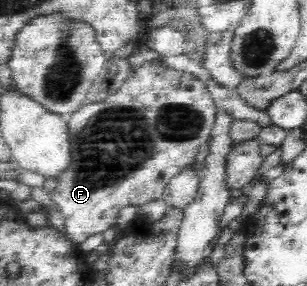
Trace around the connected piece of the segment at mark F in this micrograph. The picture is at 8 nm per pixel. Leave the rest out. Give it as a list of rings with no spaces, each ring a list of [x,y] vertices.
[[[157,60],[148,61],[141,67],[138,67],[138,69],[132,71],[128,79],[122,84],[122,87],[120,87],[114,95],[110,95],[110,97],[107,97],[104,101],[96,103],[86,101],[80,106],[80,109],[75,111],[67,122],[70,135],[72,163],[57,179],[57,186],[55,189],[50,191],[52,201],[57,204],[60,213],[64,216],[63,233],[66,234],[66,237],[70,238],[74,244],[80,245],[91,235],[104,233],[104,231],[108,231],[110,227],[116,227],[119,211],[123,207],[127,205],[144,205],[144,203],[148,203],[148,201],[163,199],[166,185],[168,185],[176,175],[184,173],[185,168],[195,163],[196,155],[198,155],[200,147],[209,139],[214,125],[216,108],[215,98],[212,97],[209,88],[206,87],[206,84],[204,84],[202,80],[196,78],[189,72],[178,72],[168,69],[166,63],[160,63],[160,61]]]

